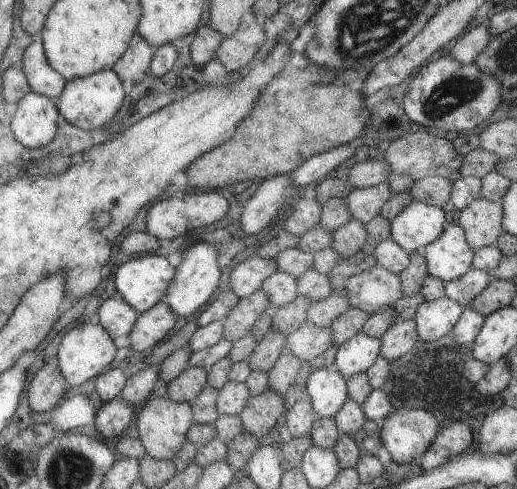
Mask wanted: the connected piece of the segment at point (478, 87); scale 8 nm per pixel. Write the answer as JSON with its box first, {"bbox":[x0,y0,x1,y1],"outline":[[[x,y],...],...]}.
{"bbox":[402,23,501,132],"outline":[[[486,23],[477,24],[469,31],[462,32],[456,37],[449,54],[425,63],[418,68],[408,81],[407,93],[402,97],[402,108],[404,114],[416,124],[424,127],[435,127],[443,131],[463,132],[485,121],[497,105],[501,102],[501,88],[499,84],[489,74],[483,73],[477,69],[470,61],[485,47],[485,44],[491,39],[486,30]]]}

